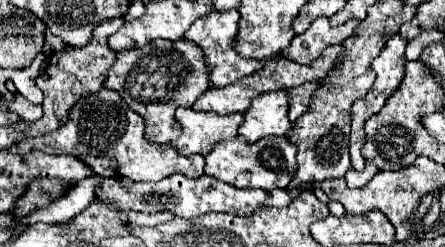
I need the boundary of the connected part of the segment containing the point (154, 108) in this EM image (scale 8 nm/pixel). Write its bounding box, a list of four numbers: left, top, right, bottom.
[102,39,210,143]

